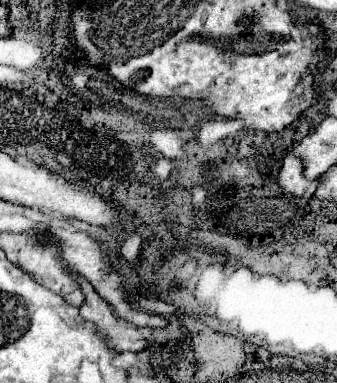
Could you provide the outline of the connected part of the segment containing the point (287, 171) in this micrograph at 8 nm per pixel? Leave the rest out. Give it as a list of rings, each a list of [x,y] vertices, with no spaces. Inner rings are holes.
[[[292,154],[284,158],[284,164],[278,174],[278,184],[284,194],[288,196],[298,196],[298,198],[312,198],[318,180],[306,180],[302,176],[302,164],[296,160]]]

